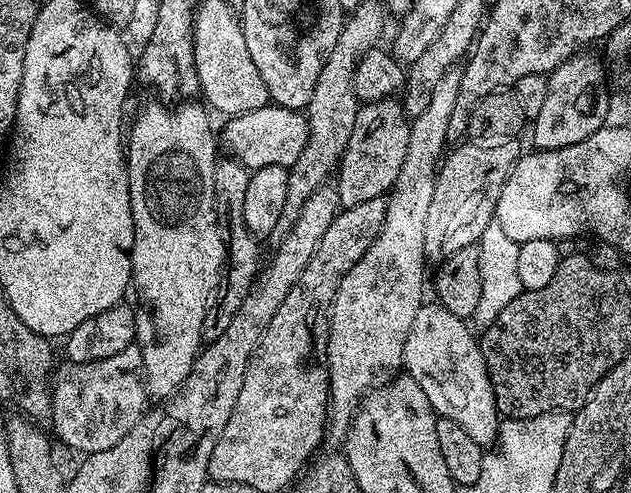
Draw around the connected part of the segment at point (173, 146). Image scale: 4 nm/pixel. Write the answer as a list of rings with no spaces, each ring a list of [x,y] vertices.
[[[154,101],[141,107],[135,123],[132,126],[130,123],[125,138],[125,157],[135,233],[131,249],[131,276],[134,289],[139,289],[144,300],[151,305],[151,322],[136,321],[135,342],[143,357],[147,393],[152,399],[162,400],[179,391],[180,384],[189,376],[195,359],[199,357],[204,345],[205,316],[225,278],[227,247],[213,196],[217,134],[211,131],[212,115],[202,105],[195,106],[194,101],[178,104]]]

